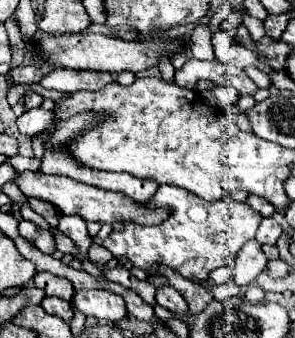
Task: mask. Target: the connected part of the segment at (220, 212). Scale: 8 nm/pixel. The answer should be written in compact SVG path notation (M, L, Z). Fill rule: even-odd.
M163 184L157 190L157 196L149 200L151 208L169 208L171 214L167 222L159 226L139 226L139 224L123 224L123 230L113 230L103 246L115 258L127 258L133 266L139 266L155 274L153 264L167 264L177 270L181 276L193 280L207 280L209 272L233 264L239 248L255 238L255 232L263 220L263 216L251 210L245 202L235 202L231 198L223 198L217 202L207 202L195 196L189 190L183 190L173 184Z

